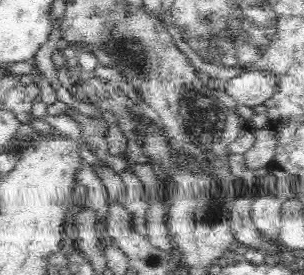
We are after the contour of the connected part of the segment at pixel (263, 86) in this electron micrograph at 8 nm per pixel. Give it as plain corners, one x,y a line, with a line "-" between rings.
245,69
237,77
226,81
225,87
226,92
239,105
255,107
274,96
278,89
278,80
270,71

